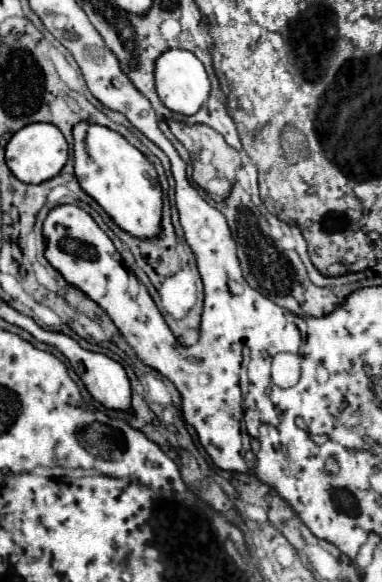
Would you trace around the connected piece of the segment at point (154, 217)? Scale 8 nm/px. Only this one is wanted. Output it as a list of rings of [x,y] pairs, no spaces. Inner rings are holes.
[[[79,121],[73,129],[73,153],[75,153],[75,177],[85,193],[89,193],[107,215],[127,233],[135,237],[157,235],[161,221],[161,185],[157,181],[155,167],[147,157],[133,147],[121,133],[103,125],[91,125]]]

